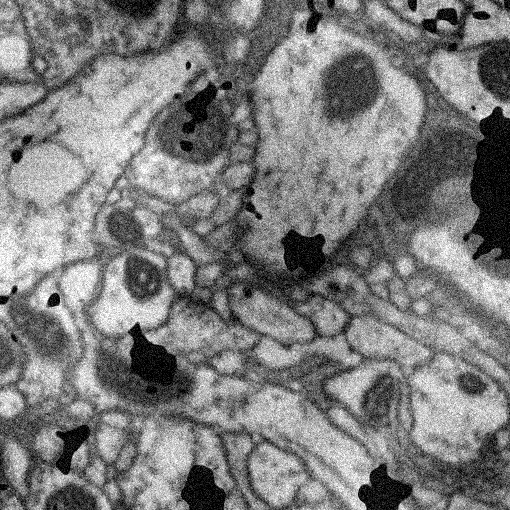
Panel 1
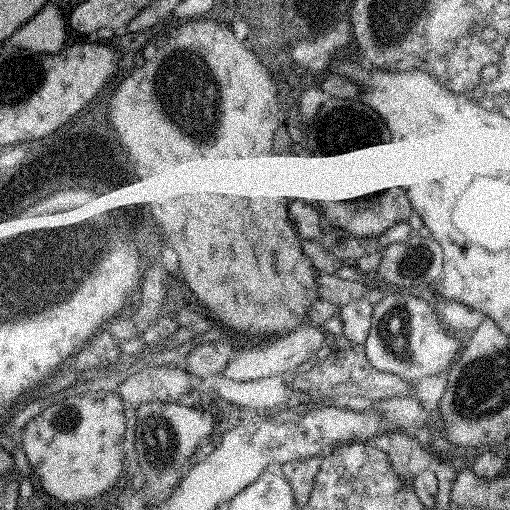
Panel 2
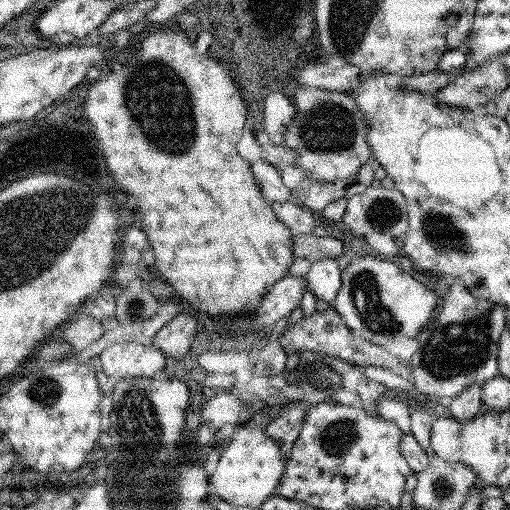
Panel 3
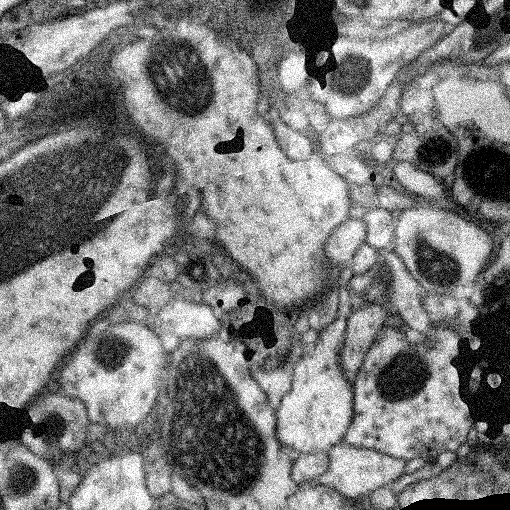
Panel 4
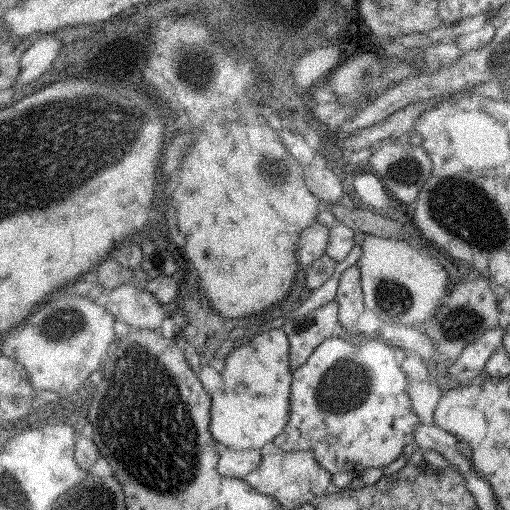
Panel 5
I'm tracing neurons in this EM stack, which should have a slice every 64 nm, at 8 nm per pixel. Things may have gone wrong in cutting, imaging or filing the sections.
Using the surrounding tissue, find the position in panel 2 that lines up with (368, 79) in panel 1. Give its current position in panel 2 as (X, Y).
(160, 78)

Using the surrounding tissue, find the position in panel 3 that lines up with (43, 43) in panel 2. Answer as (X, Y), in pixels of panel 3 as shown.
(2, 48)

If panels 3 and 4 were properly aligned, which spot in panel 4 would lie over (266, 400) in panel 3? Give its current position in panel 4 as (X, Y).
(322, 347)

